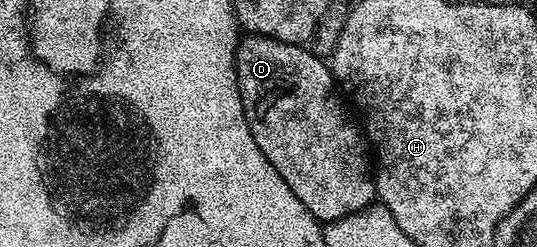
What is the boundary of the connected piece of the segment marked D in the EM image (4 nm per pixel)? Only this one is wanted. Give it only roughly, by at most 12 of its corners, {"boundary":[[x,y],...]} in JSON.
{"boundary":[[244,35],[254,143],[321,223],[377,200],[329,62]]}

